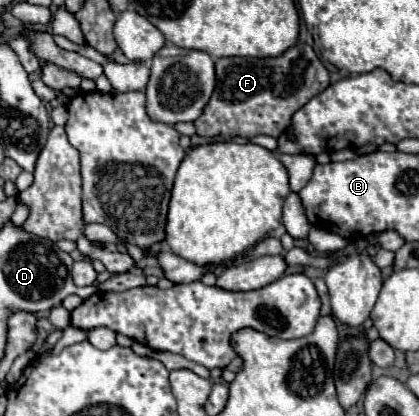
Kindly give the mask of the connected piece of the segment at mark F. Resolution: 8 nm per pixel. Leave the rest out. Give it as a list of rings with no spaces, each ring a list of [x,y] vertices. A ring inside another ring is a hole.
[[[295,44],[275,58],[219,58],[215,62],[217,84],[203,114],[193,122],[199,136],[253,138],[267,134],[277,138],[295,110],[329,86],[329,72],[309,44]]]

